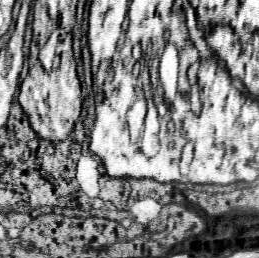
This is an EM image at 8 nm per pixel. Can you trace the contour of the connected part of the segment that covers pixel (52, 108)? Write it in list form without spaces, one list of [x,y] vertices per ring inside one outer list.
[[[70,32],[60,35],[57,53],[51,72],[45,72],[39,58],[31,54],[29,58],[29,74],[21,82],[19,104],[31,120],[31,128],[45,140],[61,142],[73,130],[79,114],[81,114],[81,86],[77,78],[76,62],[73,57],[73,40]]]

